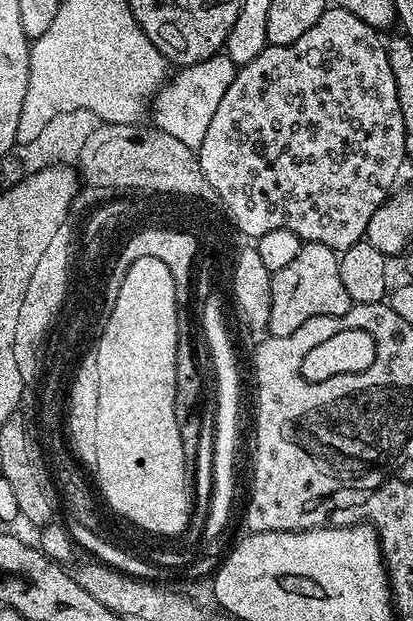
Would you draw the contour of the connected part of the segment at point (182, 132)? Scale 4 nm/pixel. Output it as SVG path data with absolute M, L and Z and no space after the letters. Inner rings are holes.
M224 51L215 54L211 59L203 59L194 65L178 68L177 74L174 77L172 74L152 98L152 124L167 131L167 135L179 139L179 143L187 143L187 147L196 151L203 143L203 135L207 135L207 126L211 123L227 87L231 87L231 79L235 79L238 68Z

